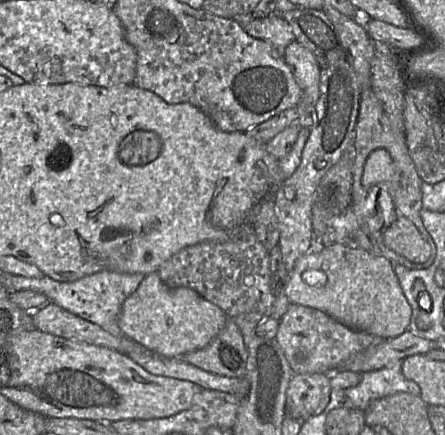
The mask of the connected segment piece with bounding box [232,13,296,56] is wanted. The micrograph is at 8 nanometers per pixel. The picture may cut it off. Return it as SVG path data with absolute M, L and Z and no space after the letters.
M278 13L265 18L255 18L252 14L237 15L232 19L250 36L270 43L281 56L286 47L296 40L292 27Z

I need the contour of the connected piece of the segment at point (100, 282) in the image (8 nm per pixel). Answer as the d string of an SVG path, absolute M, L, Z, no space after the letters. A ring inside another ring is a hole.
M103 270L84 276L73 282L60 282L48 276L30 278L1 273L1 280L10 291L30 290L44 294L48 300L63 309L93 322L116 337L125 336L118 325L118 317L125 299L130 296L144 279L143 273L119 273Z

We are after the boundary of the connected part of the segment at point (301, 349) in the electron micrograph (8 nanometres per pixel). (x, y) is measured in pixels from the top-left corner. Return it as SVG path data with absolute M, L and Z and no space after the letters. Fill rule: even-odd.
M291 302L279 321L276 341L293 374L331 374L352 354L377 345L384 341L384 338L353 330L321 310Z

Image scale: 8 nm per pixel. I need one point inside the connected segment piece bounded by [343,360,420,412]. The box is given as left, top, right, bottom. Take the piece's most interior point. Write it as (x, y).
(376, 384)

